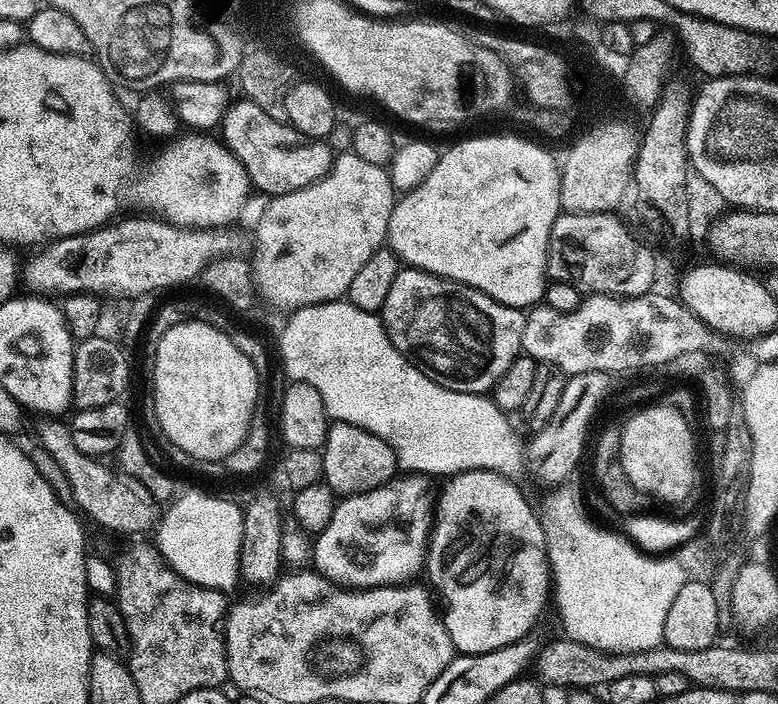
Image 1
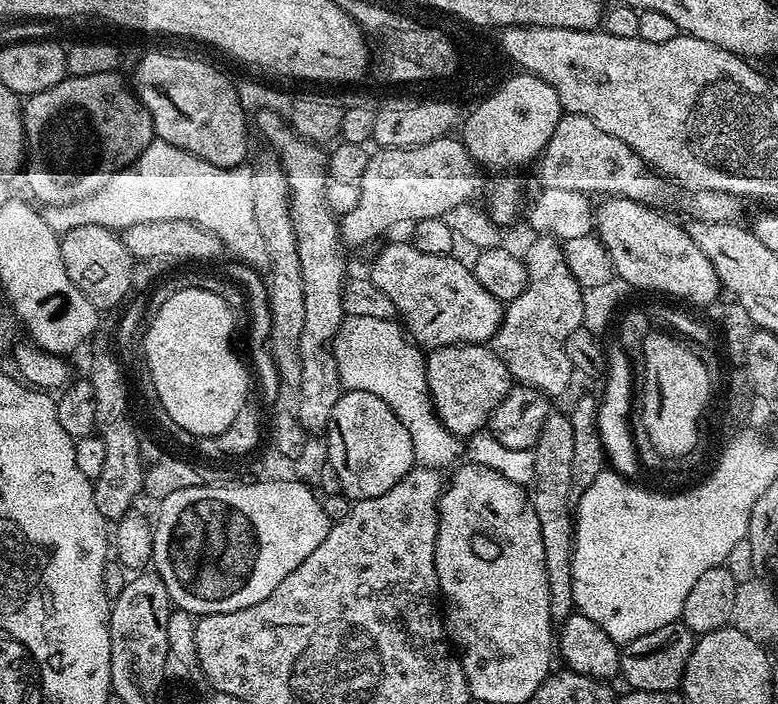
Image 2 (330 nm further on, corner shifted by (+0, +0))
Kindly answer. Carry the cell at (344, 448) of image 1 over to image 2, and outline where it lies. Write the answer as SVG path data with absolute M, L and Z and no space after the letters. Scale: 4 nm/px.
M366 390L341 391L326 429L326 443L328 463L338 470L340 491L353 502L386 494L386 490L398 486L416 464L410 434L406 434L406 426L398 422L398 414L394 414L378 394Z

